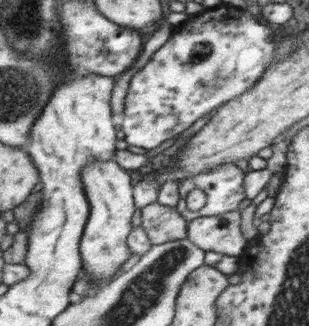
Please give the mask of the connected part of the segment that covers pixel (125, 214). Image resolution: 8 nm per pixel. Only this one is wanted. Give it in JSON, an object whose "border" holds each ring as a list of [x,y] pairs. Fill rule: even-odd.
{"border":[[[112,158],[107,161],[90,161],[82,170],[82,187],[90,206],[89,218],[79,246],[83,267],[77,277],[88,277],[94,288],[108,284],[116,271],[130,258],[132,250],[127,246],[127,237],[132,231],[132,217],[136,212],[130,174],[118,166]]]}

